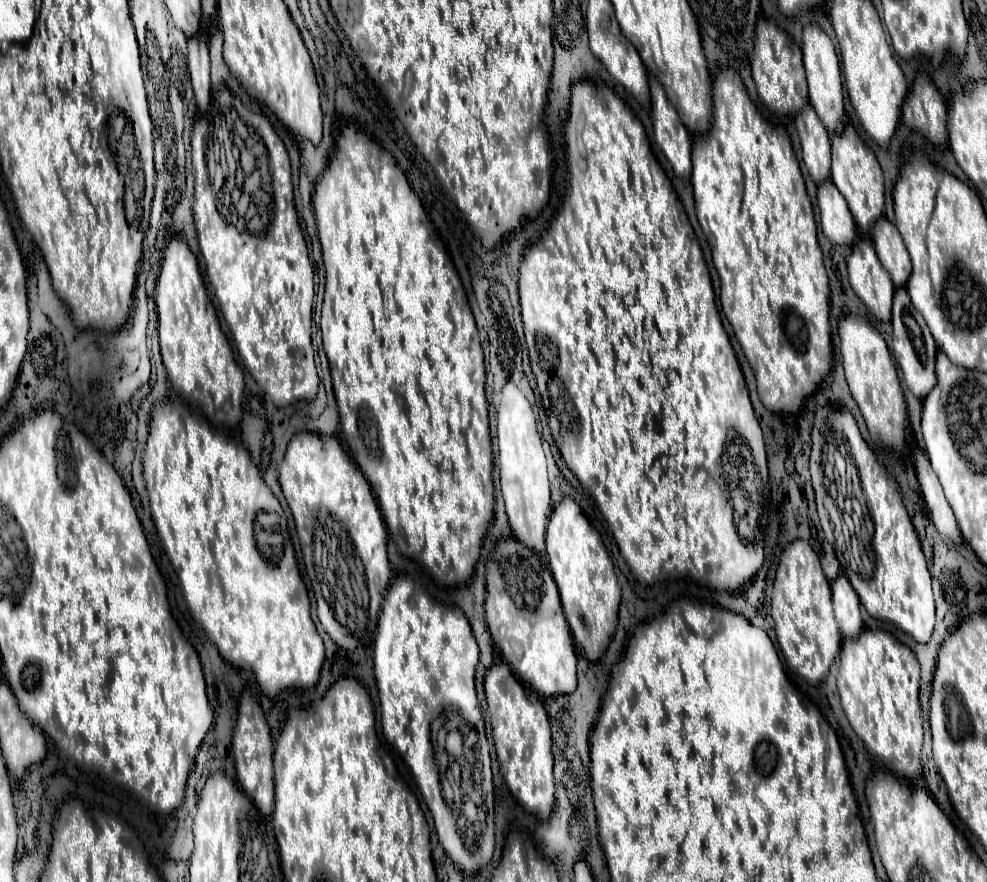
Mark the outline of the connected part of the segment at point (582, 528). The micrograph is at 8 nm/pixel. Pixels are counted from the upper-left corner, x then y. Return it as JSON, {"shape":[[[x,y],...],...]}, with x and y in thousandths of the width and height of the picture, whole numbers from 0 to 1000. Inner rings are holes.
{"shape":[[[570,563],[570,568],[558,579],[554,593],[554,632],[581,724],[593,743],[603,749],[615,736],[623,715],[629,668],[607,602],[579,563]]]}

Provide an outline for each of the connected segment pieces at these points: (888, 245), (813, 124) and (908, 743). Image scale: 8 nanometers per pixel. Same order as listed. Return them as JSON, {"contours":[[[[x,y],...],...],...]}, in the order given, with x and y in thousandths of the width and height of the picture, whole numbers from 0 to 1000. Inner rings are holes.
{"contours":[[[[897,246],[884,257],[884,278],[907,325],[915,325],[923,312],[923,294],[909,257]]],[[[820,117],[807,130],[805,142],[807,142],[810,158],[812,158],[814,183],[818,187],[820,198],[824,201],[826,207],[840,203],[842,198],[840,151]]],[[[874,713],[868,724],[856,724],[850,745],[848,781],[854,806],[887,861],[907,879],[927,883],[933,876],[933,756],[927,740],[899,715]]]]}

